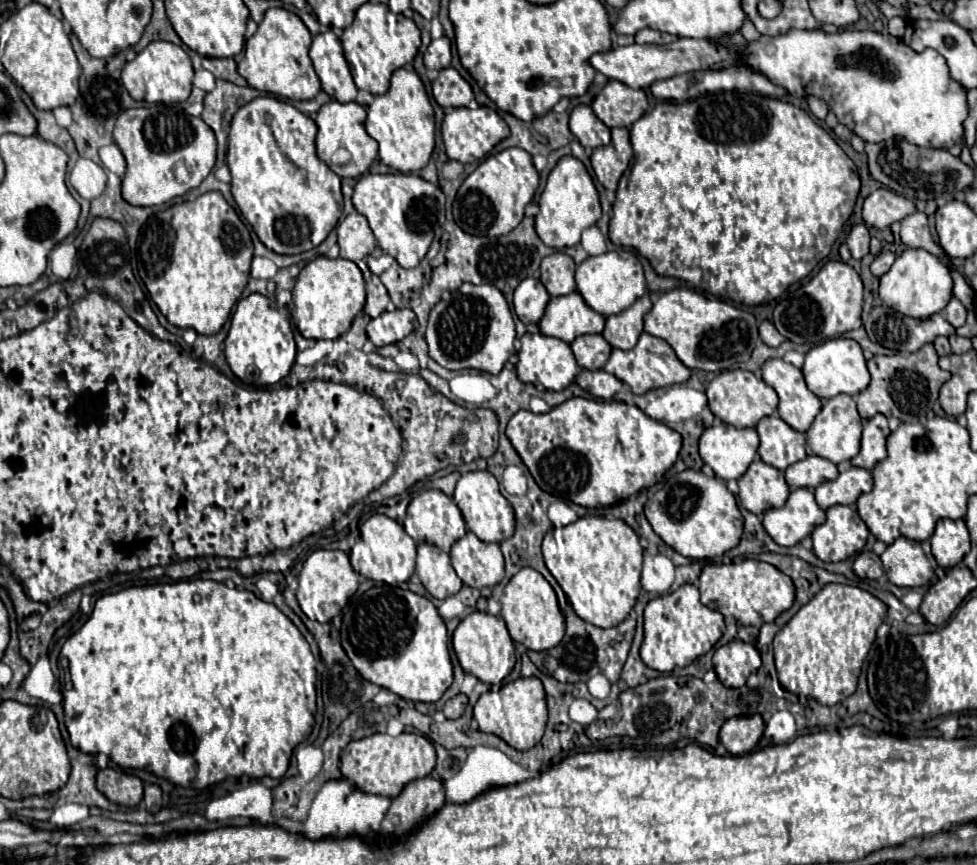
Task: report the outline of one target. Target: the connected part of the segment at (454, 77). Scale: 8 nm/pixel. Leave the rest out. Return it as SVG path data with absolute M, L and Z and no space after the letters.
M444 68L432 82L432 96L442 108L462 108L474 98L470 84L454 70Z

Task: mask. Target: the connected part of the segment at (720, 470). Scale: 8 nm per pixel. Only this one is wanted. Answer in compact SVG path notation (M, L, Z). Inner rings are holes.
M714 420L700 436L700 456L722 480L740 478L754 460L758 434L754 428L736 430L722 420Z

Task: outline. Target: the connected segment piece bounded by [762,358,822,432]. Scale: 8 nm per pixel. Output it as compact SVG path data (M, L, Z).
M772 358L762 366L762 380L772 386L780 398L780 418L798 432L806 432L820 412L820 398L806 388L800 368L786 364L780 358Z

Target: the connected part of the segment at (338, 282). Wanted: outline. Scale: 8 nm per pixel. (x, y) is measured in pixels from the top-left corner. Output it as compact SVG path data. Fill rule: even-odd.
M318 256L300 270L288 310L295 327L304 338L334 340L348 330L352 320L364 308L364 304L366 304L366 286L360 268L344 258L332 260L326 256Z

